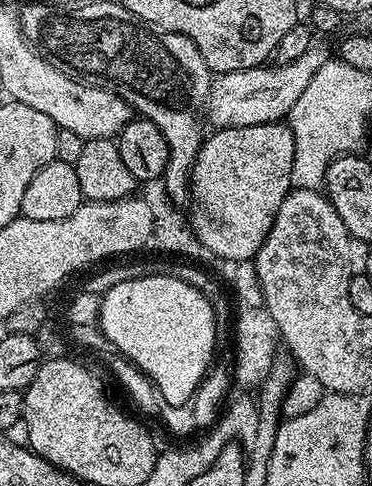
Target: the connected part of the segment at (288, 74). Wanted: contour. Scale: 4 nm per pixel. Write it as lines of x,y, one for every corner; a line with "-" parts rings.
328,40
312,42
296,61
282,64
254,67
253,69
227,71
218,74
211,84
210,97
207,100
205,115
208,124
215,129
221,127
244,127
276,123
284,120
297,103
301,94
305,93
318,69
332,58
333,49

